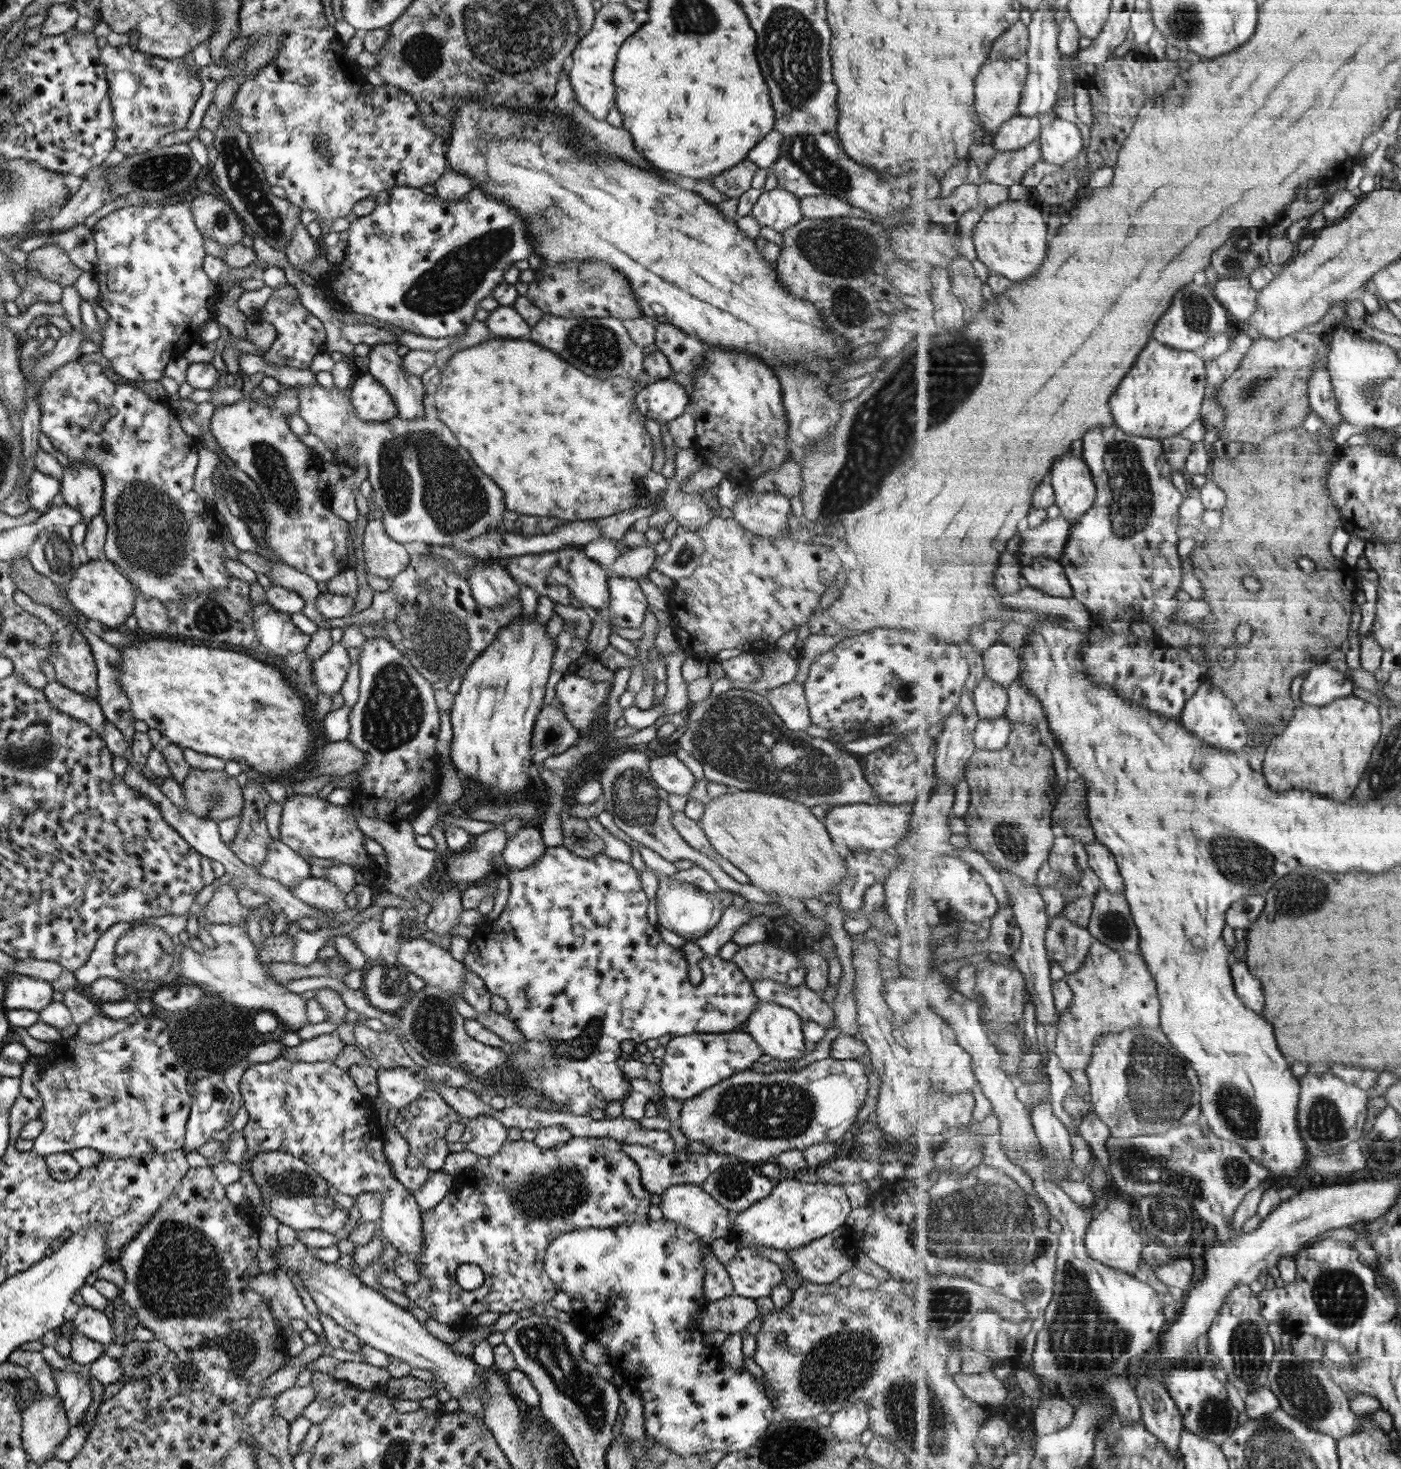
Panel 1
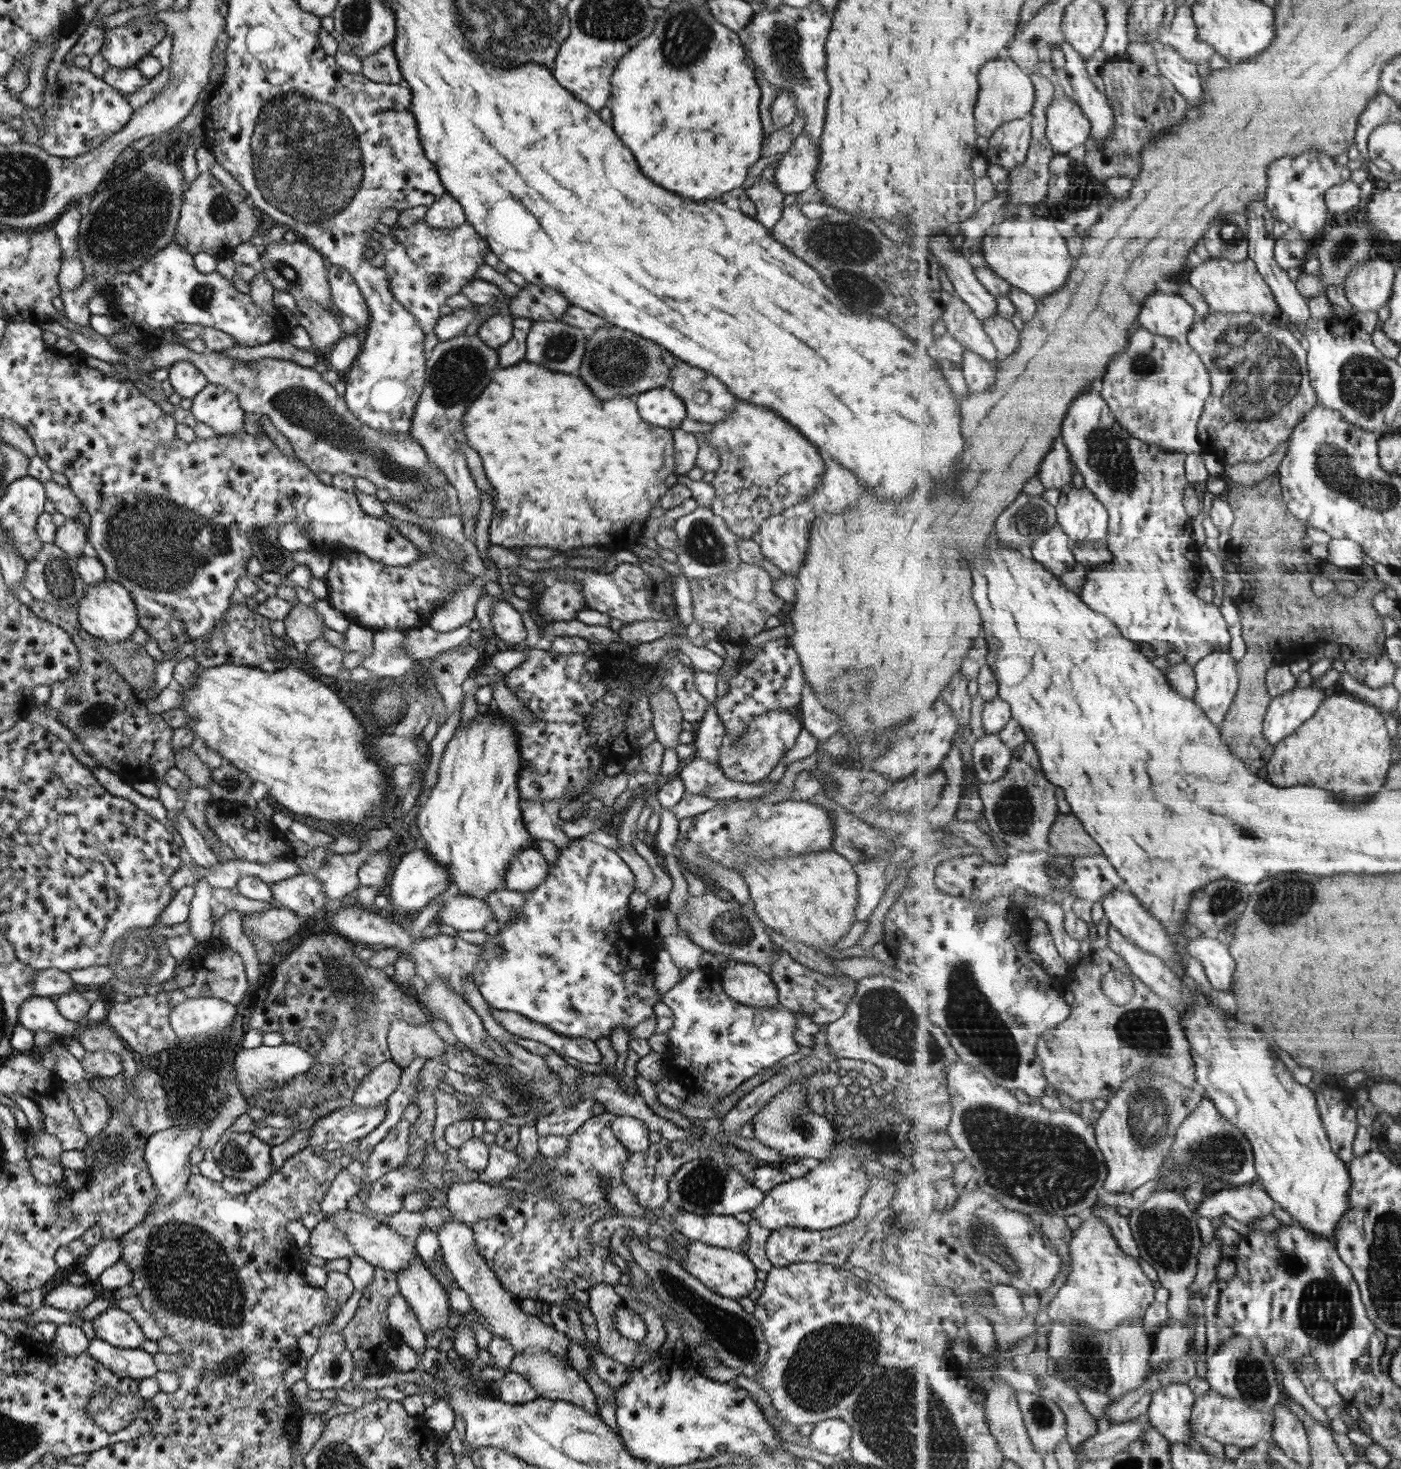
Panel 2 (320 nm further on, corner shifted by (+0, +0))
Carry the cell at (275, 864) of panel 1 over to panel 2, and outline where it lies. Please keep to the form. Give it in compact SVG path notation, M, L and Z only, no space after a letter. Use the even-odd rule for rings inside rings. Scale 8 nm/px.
M298 875L274 882L270 885L270 891L281 906L292 910L305 921L330 903L324 896L320 880L312 875Z

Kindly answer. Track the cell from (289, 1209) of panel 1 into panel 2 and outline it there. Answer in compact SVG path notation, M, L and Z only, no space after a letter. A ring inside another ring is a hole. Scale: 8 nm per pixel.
M341 1209L341 1211L333 1213L333 1215L323 1215L318 1218L319 1220L327 1219L327 1222L331 1222L333 1228L339 1230L347 1238L347 1242L353 1246L355 1254L374 1268L382 1268L397 1275L402 1268L406 1268L410 1264L414 1257L412 1240L395 1234L391 1228L379 1224L369 1214L363 1215Z

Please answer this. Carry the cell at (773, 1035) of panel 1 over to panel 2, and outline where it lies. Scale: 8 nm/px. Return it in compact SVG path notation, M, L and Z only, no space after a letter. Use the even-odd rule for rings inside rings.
M738 962L734 966L723 968L719 981L723 992L735 1002L760 1009L784 1008L776 999L776 988L768 974L752 964Z

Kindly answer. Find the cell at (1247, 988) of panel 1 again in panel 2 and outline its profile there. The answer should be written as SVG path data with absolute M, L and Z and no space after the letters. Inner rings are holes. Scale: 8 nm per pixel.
M1204 934L1188 942L1188 954L1201 961L1215 990L1231 992L1235 960L1229 954L1227 944L1217 940L1216 936Z

